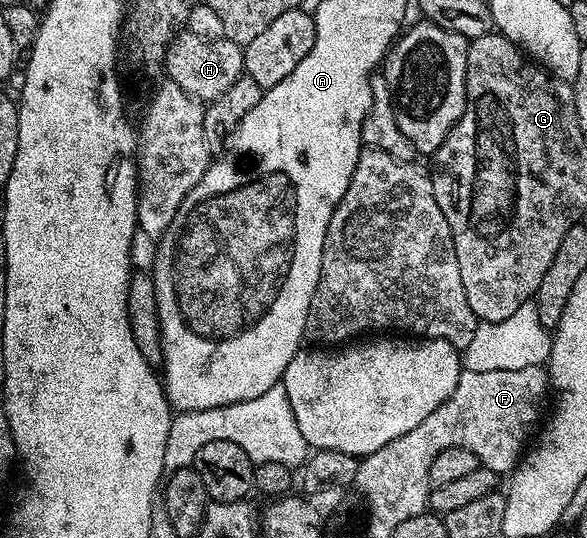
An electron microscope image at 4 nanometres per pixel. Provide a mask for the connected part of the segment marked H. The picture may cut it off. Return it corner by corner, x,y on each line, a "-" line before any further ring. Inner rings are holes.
183,29
167,46
166,71
166,78
172,83
181,85
181,89
188,97
200,104
208,105
225,94
229,87
244,74
243,47
226,37
208,42
195,36
188,29

